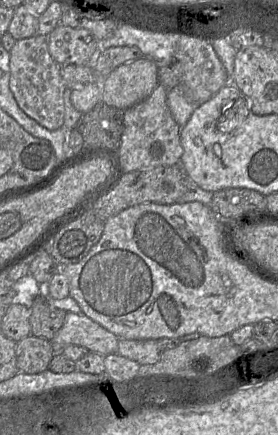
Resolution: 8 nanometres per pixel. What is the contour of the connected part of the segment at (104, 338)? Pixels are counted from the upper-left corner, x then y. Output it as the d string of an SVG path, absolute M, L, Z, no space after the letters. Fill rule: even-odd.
M66 312L64 323L50 340L55 352L67 345L85 347L102 356L117 353L118 337L83 313Z

